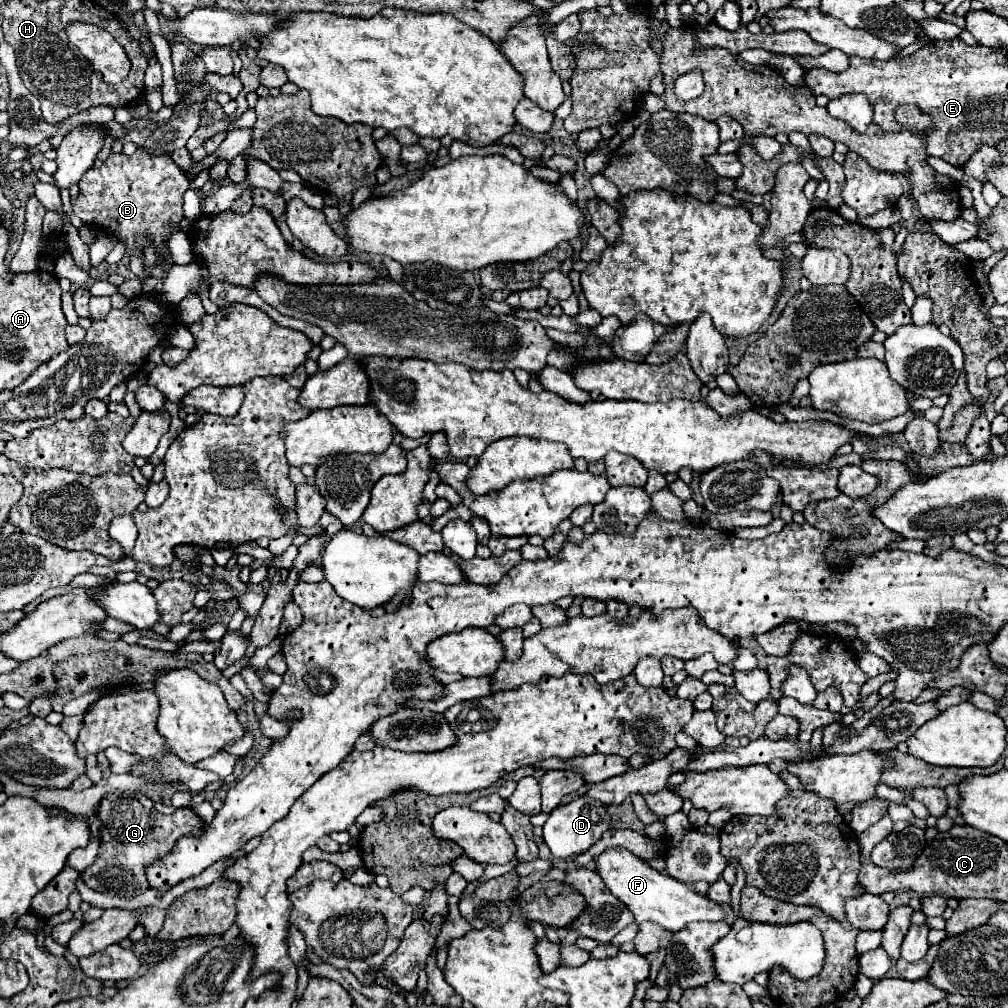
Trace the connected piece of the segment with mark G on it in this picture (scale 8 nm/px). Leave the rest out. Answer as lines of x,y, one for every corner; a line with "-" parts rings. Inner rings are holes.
118,791
108,793
98,807
98,817
102,821
100,829
100,853
96,861
82,871
84,883
100,893
114,893
122,897
134,897
148,889
146,881
146,865
154,859
168,855
174,849
176,841
184,835
198,837
204,833
204,821
196,817
190,807
176,809
170,815
164,815
154,809
152,799
144,793

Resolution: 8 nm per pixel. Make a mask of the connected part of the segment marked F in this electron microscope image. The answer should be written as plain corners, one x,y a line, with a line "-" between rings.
622,847
606,849
594,859
594,863
596,863
596,873
602,877
608,891
634,913
636,923
654,921
668,931
680,931
684,925
692,921
724,919
724,911
718,903
710,901
700,893
694,893
692,887
686,887
686,883
652,869
646,861
642,861
628,849
622,849

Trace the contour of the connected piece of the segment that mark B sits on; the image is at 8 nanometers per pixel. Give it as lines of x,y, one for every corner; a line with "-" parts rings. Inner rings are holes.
138,147
132,155
110,153
110,157
102,163
102,167
92,167
86,171
80,181
80,195
72,205
76,217
80,217
86,225
94,225
104,233
114,231
114,235
124,241
126,257
140,255
144,257
146,245
156,249
156,265
150,269
150,277
164,279
164,251
168,239
172,237
170,225
178,229
184,219
182,211
182,195
190,189
190,181
186,173
170,159
170,155
150,155
142,147

